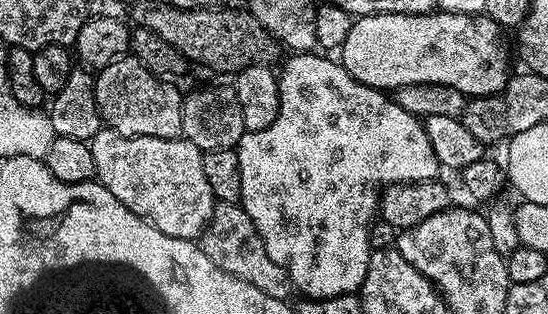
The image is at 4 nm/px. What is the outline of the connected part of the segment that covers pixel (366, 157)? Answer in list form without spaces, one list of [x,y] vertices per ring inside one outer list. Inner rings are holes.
[[[295,52],[290,57],[291,59],[284,64],[283,70],[278,71],[281,108],[277,112],[277,120],[273,120],[273,124],[269,124],[269,128],[265,128],[261,132],[252,130],[244,132],[239,141],[237,147],[241,164],[239,202],[244,212],[249,216],[249,220],[253,220],[253,228],[257,228],[257,236],[261,236],[261,244],[265,244],[265,252],[269,252],[273,264],[281,264],[281,268],[285,268],[292,287],[298,293],[300,290],[300,295],[303,298],[328,298],[342,294],[358,294],[363,288],[365,272],[369,272],[369,260],[373,253],[371,224],[377,217],[381,191],[392,185],[396,179],[400,183],[430,182],[438,179],[441,167],[433,152],[433,144],[429,144],[429,136],[425,132],[422,121],[413,117],[409,112],[405,112],[405,108],[401,108],[395,103],[394,97],[388,96],[384,91],[375,90],[373,87],[359,83],[334,57],[324,56],[319,52]]]

